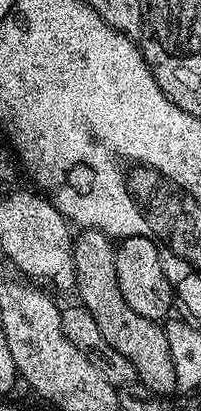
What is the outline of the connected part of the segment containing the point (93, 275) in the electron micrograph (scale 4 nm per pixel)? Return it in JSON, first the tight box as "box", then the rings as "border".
{"box":[73,229,176,393],"border":[[[82,229],[73,236],[74,287],[81,306],[92,313],[104,341],[124,357],[132,361],[138,374],[137,382],[159,393],[173,392],[176,388],[176,373],[173,369],[172,353],[169,352],[168,337],[165,330],[155,320],[140,317],[120,293],[120,281],[116,281],[116,247],[106,231]]]}

